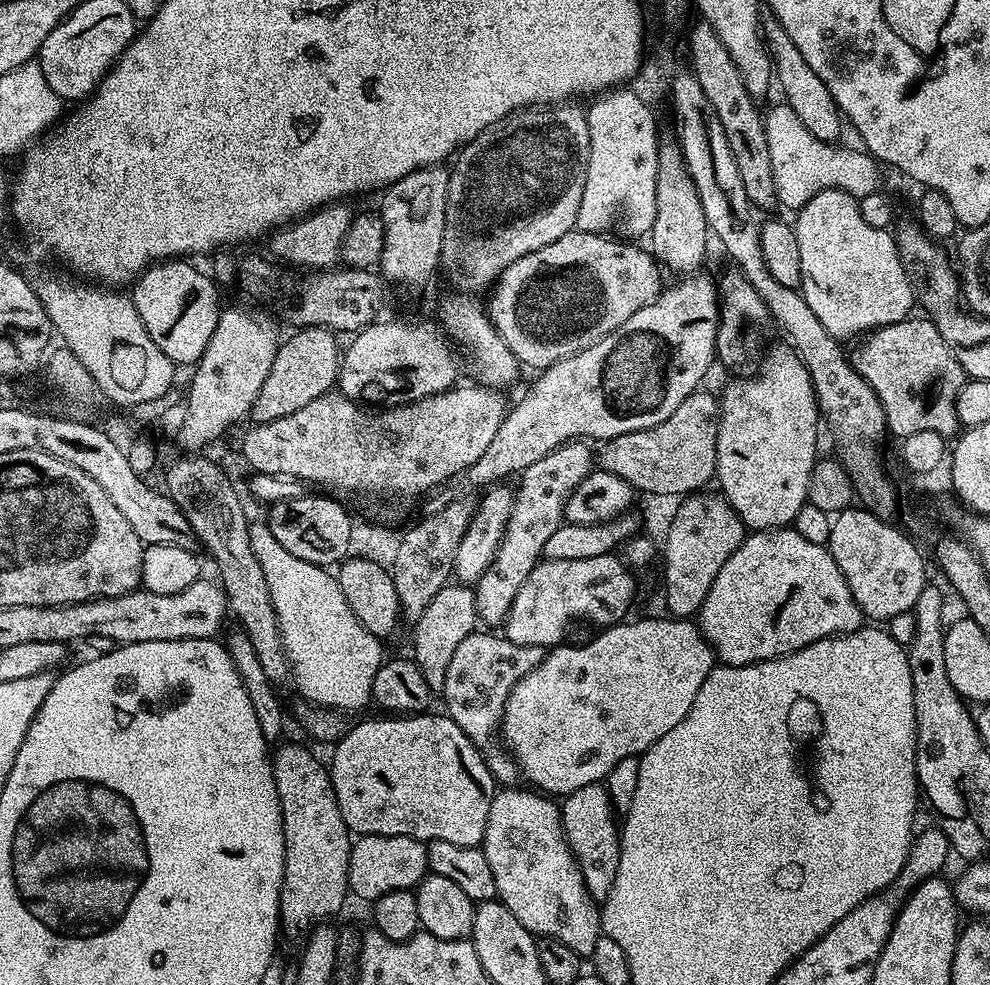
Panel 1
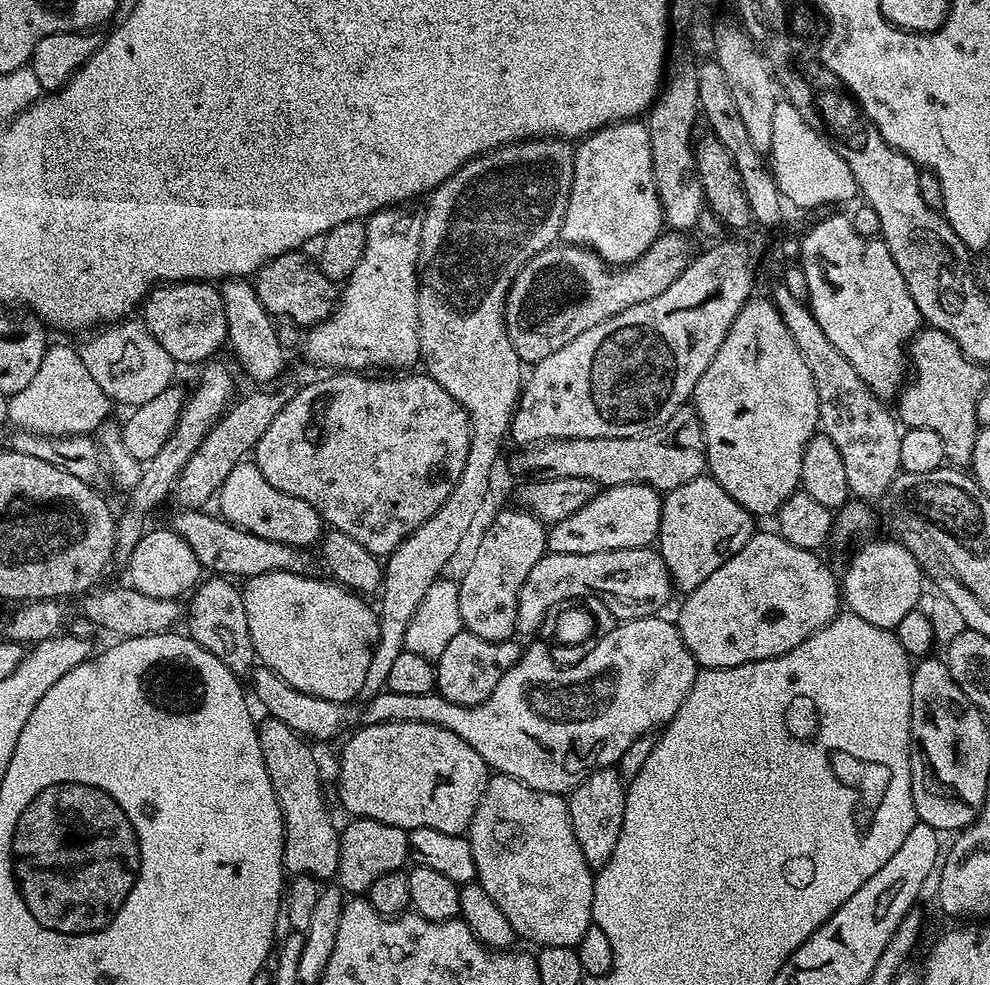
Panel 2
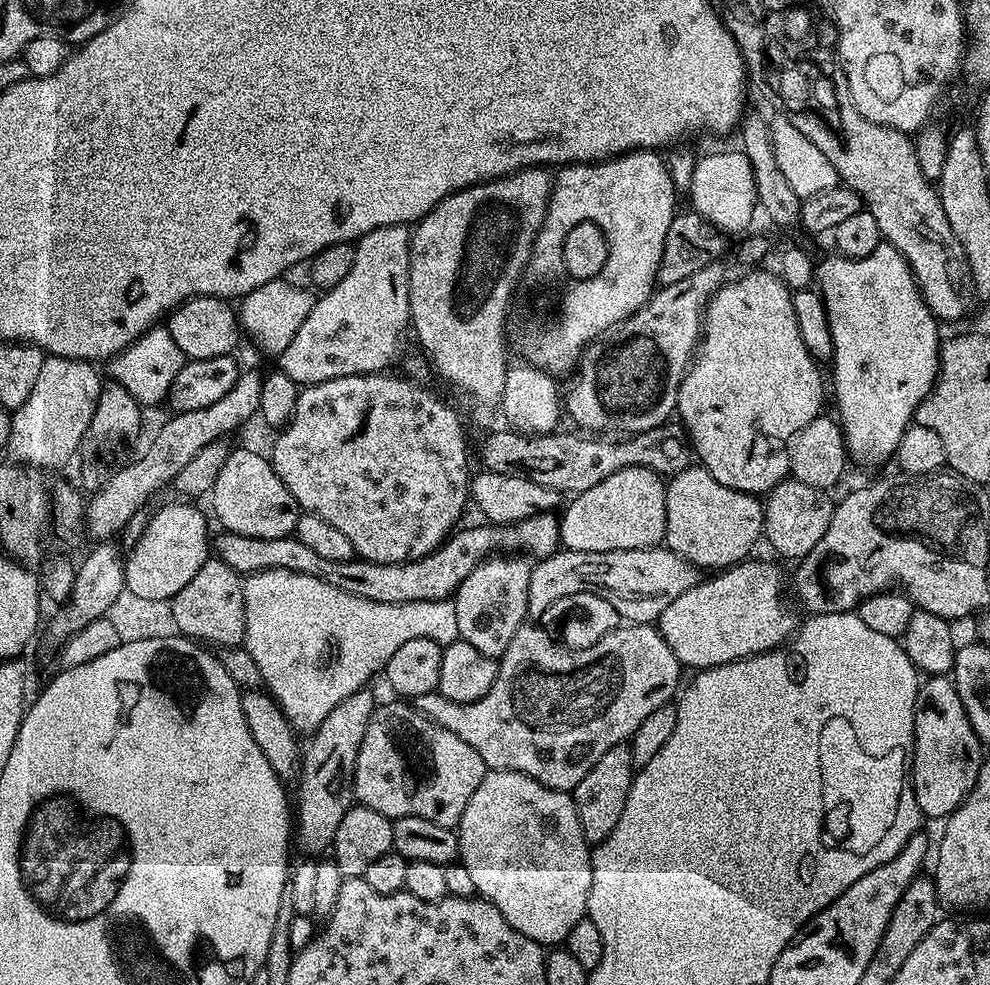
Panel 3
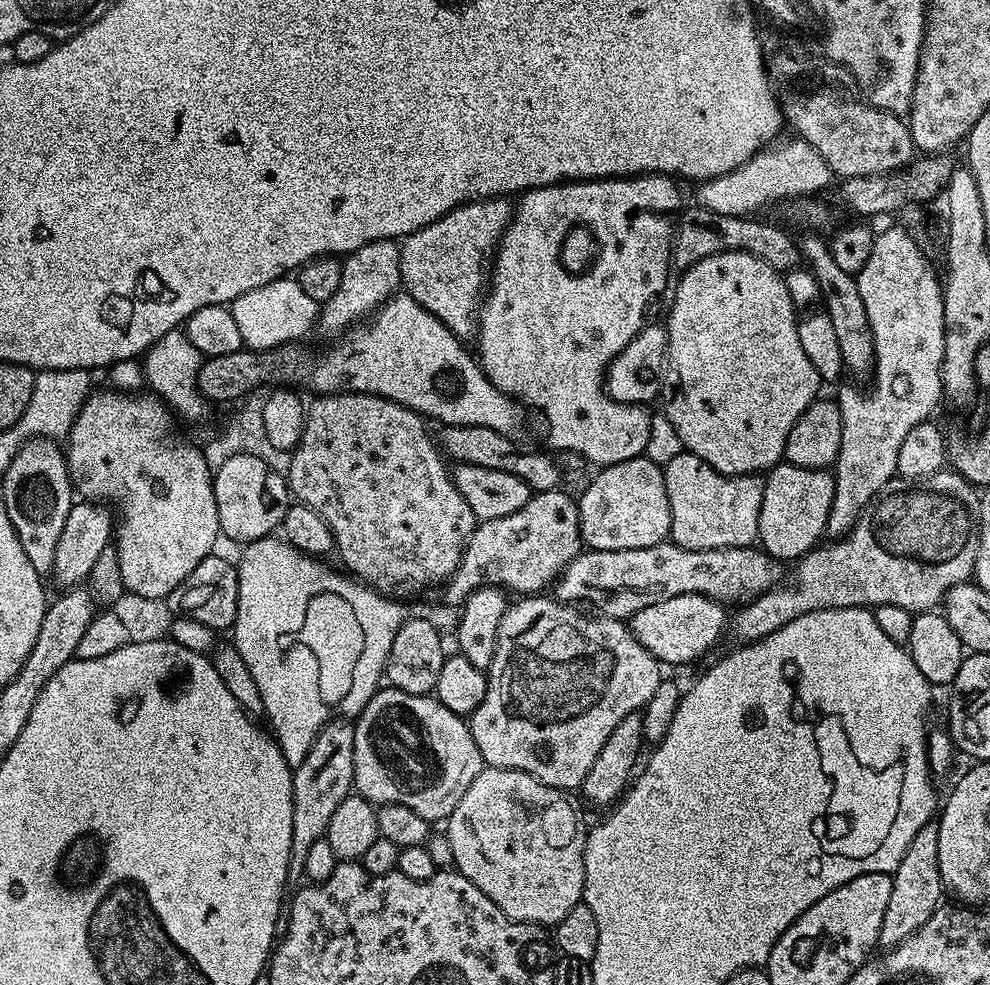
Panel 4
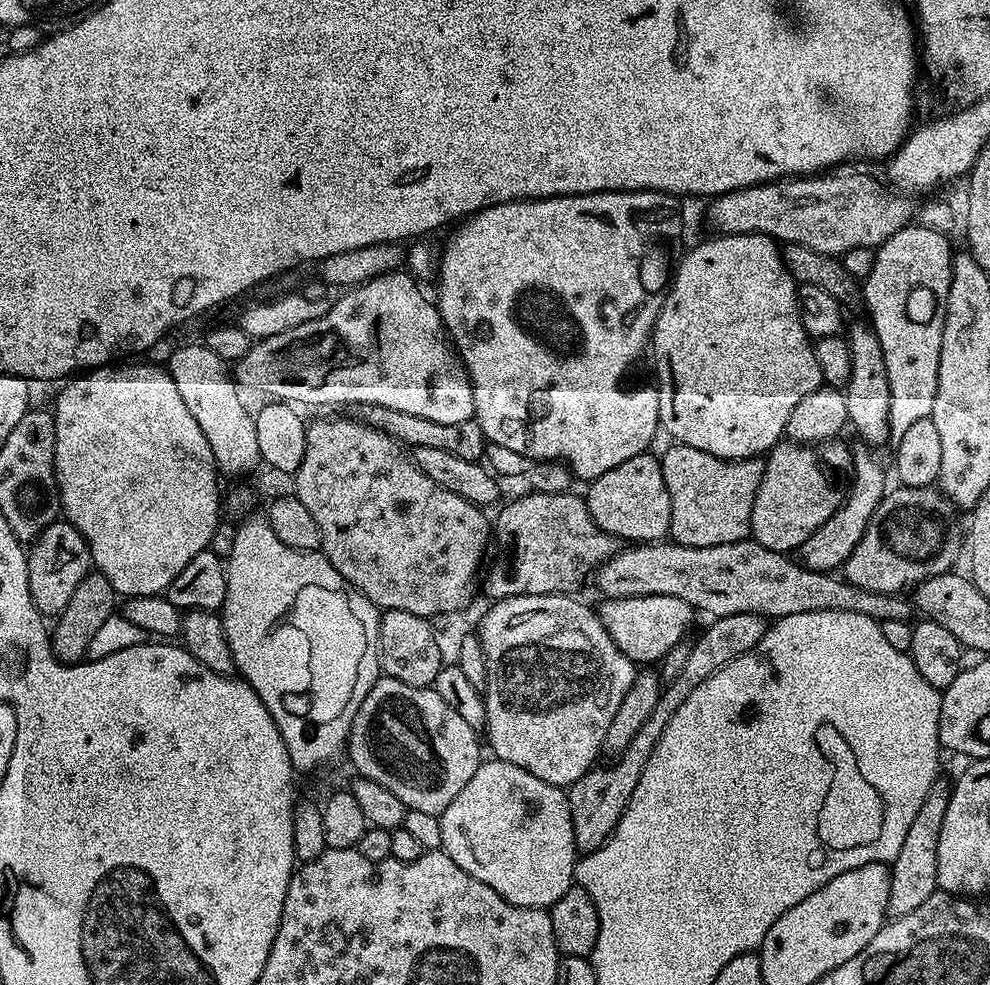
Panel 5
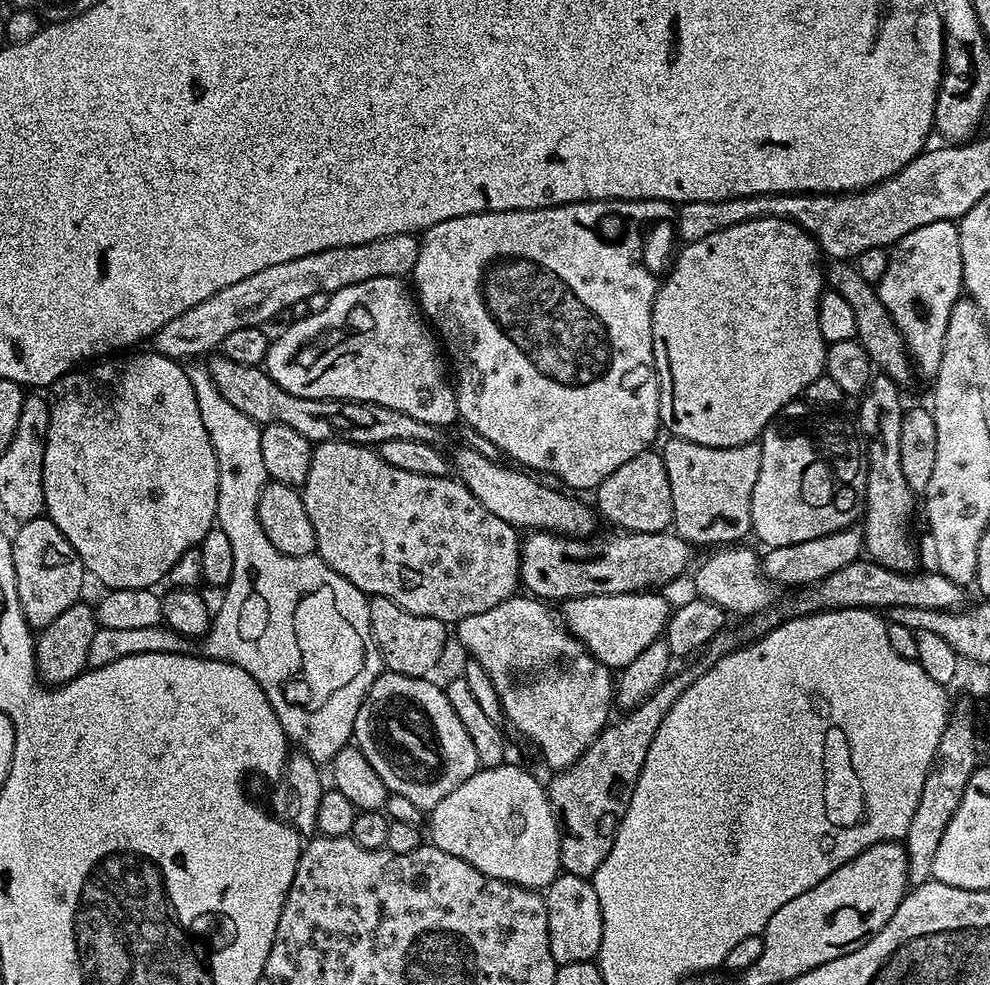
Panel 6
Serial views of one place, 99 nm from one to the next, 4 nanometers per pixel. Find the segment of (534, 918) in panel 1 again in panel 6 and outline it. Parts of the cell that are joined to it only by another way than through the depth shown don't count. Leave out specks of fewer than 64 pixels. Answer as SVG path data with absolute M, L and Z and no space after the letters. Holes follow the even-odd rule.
M505 762L493 768L480 768L470 778L466 778L466 782L462 782L462 786L450 790L450 794L446 794L446 798L442 798L442 802L438 802L438 806L430 809L429 816L432 816L428 820L428 832L432 835L429 836L431 843L435 844L437 848L446 850L446 854L454 854L454 858L462 858L462 862L470 862L470 866L474 866L474 870L482 870L482 874L486 874L490 878L498 878L502 882L517 884L520 888L544 890L547 889L550 882L554 882L556 876L561 875L560 838L562 828L558 823L556 810L548 800L545 785L539 784L526 769L519 768L516 764Z

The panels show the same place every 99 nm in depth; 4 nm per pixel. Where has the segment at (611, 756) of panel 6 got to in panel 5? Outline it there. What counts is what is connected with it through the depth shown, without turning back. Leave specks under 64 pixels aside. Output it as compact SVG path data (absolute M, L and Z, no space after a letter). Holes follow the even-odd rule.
M753 612L717 616L711 623L712 625L696 641L691 641L689 657L682 674L669 684L663 685L654 714L646 722L646 726L638 730L638 734L634 736L634 742L630 742L624 755L615 762L609 763L612 764L609 768L593 767L592 771L578 778L578 782L574 782L567 789L568 805L574 822L574 838L577 849L581 853L587 854L598 850L618 826L634 794L634 786L638 786L638 778L642 778L642 770L646 770L646 762L650 762L650 754L654 754L654 746L658 746L658 738L662 738L662 730L666 730L666 722L674 718L674 710L678 710L678 706L682 706L682 702L686 702L686 698L690 698L690 694L694 694L694 690L698 690L698 686L702 686L702 682L706 682L710 674L722 670L722 666L734 662L734 658L750 651L768 633L770 627L765 617Z

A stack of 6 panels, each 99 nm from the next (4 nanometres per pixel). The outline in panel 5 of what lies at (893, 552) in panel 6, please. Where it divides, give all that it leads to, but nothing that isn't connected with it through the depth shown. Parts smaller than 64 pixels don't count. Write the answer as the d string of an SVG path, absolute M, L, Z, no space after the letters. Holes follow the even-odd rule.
M849 323L846 328L846 339L850 346L850 378L842 391L846 398L846 414L848 424L858 435L863 443L868 446L877 446L890 440L890 378L886 374L886 354L882 354L882 342L878 342L878 334L872 329L871 323Z

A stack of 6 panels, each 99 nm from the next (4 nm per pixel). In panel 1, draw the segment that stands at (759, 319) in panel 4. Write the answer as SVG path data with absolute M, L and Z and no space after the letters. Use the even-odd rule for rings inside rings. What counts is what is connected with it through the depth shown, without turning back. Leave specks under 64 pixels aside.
M769 347L766 352L768 357L764 360L764 372L726 385L724 396L719 397L720 425L715 479L718 484L720 480L719 491L736 511L745 529L757 532L795 525L798 510L808 503L810 474L818 459L816 439L820 436L820 428L822 432L820 405L816 402L810 374L791 347L783 347Z

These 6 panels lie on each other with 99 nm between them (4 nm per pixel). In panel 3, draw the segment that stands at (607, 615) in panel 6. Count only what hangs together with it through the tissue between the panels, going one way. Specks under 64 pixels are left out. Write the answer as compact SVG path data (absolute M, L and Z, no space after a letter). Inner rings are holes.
M749 558L733 564L730 568L717 571L709 580L701 579L686 594L674 598L666 610L662 610L658 627L666 646L674 650L678 662L685 669L703 670L729 664L735 660L745 660L747 656L756 656L760 652L771 652L781 647L795 633L798 619L792 613L790 605L784 601L786 576L783 576L768 560Z

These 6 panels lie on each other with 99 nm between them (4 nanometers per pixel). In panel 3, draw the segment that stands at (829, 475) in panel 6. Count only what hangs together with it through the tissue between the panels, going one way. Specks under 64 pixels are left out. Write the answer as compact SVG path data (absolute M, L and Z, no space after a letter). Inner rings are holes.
M785 478L767 493L764 506L764 535L763 539L780 556L785 556L791 562L799 562L826 534L826 526L830 526L834 500L827 491L806 486L806 482L798 482Z

